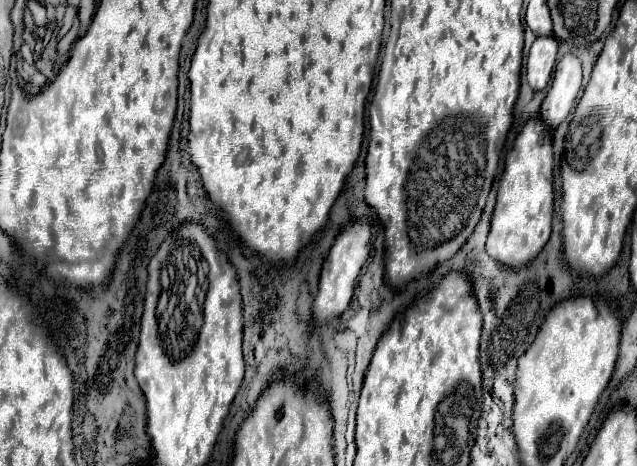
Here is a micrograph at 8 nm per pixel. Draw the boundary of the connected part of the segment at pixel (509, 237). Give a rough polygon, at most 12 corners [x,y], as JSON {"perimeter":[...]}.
{"perimeter":[[529,119],[505,157],[487,253],[533,261],[551,235],[553,151]]}

